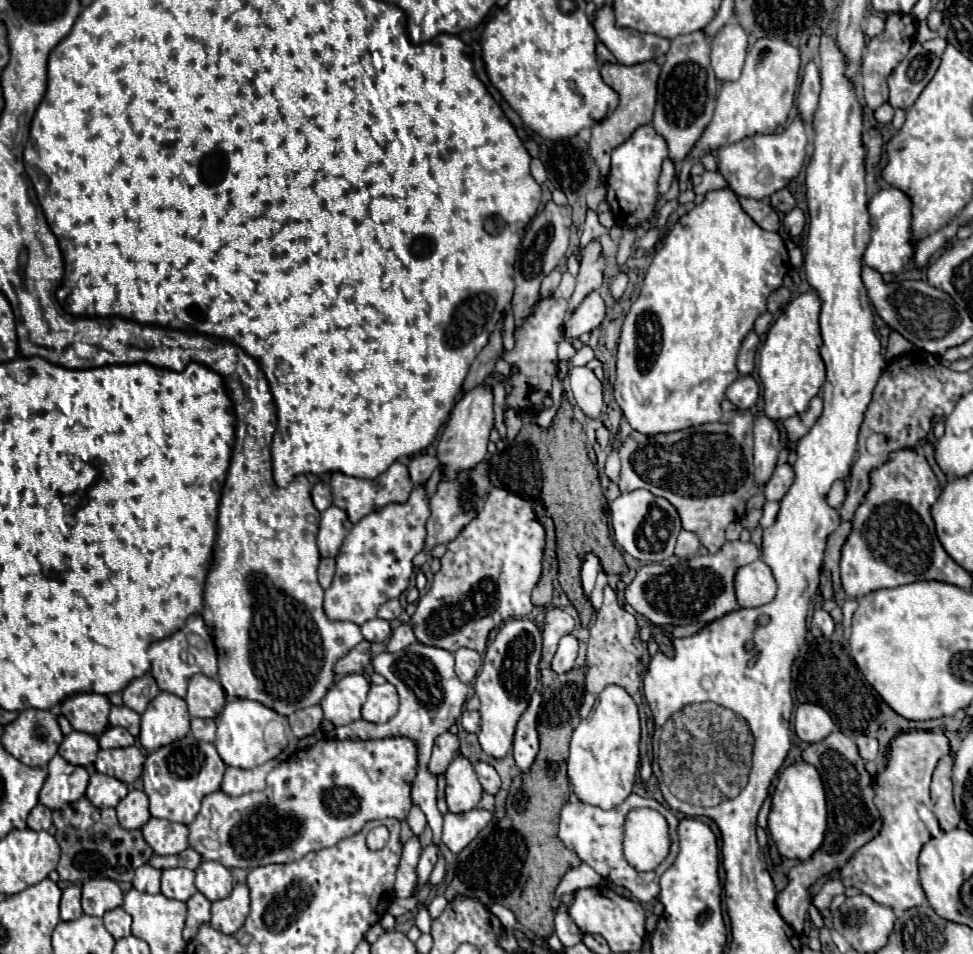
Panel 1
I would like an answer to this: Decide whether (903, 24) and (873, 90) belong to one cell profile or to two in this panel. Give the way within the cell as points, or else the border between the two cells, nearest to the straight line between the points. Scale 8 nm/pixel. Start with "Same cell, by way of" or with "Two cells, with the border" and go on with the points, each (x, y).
Same cell, by way of (886, 56)

